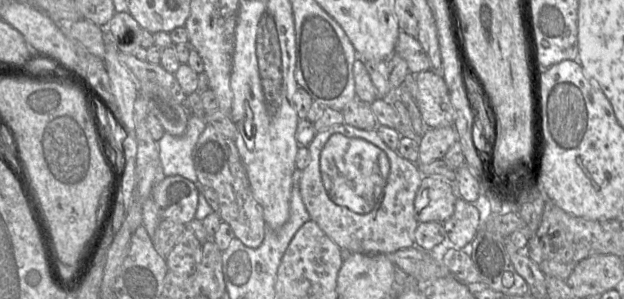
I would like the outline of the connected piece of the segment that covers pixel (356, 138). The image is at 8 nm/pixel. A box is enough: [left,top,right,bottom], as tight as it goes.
[300,123,423,254]

